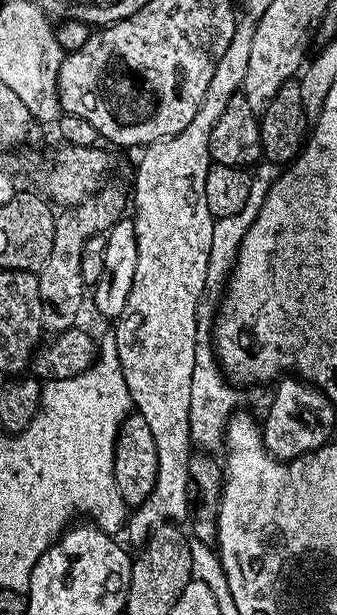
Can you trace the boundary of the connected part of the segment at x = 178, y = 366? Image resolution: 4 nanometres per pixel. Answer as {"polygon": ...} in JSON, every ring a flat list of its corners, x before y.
{"polygon":[[237,24,234,39,222,51,222,59,210,75,210,87,202,95,202,107,194,111,187,127,176,137,156,141,143,150,140,166,136,169,136,242,138,243,138,267,134,267,134,283,126,299,126,307,115,322,116,350,126,379,126,387,132,396,135,412,141,413,150,423,154,435,154,447,158,451,158,479,150,499,138,506,140,513,165,513,165,518,181,519,188,516,188,464,194,452,190,435,190,379,194,379,194,355,198,344,198,314,205,296,204,284,210,263,210,243,214,239,214,218,206,207,206,175,214,162,210,155,210,133,214,123,222,119,222,111,234,94,241,92,246,78,246,66,250,60,250,43,254,40,251,24]]}

